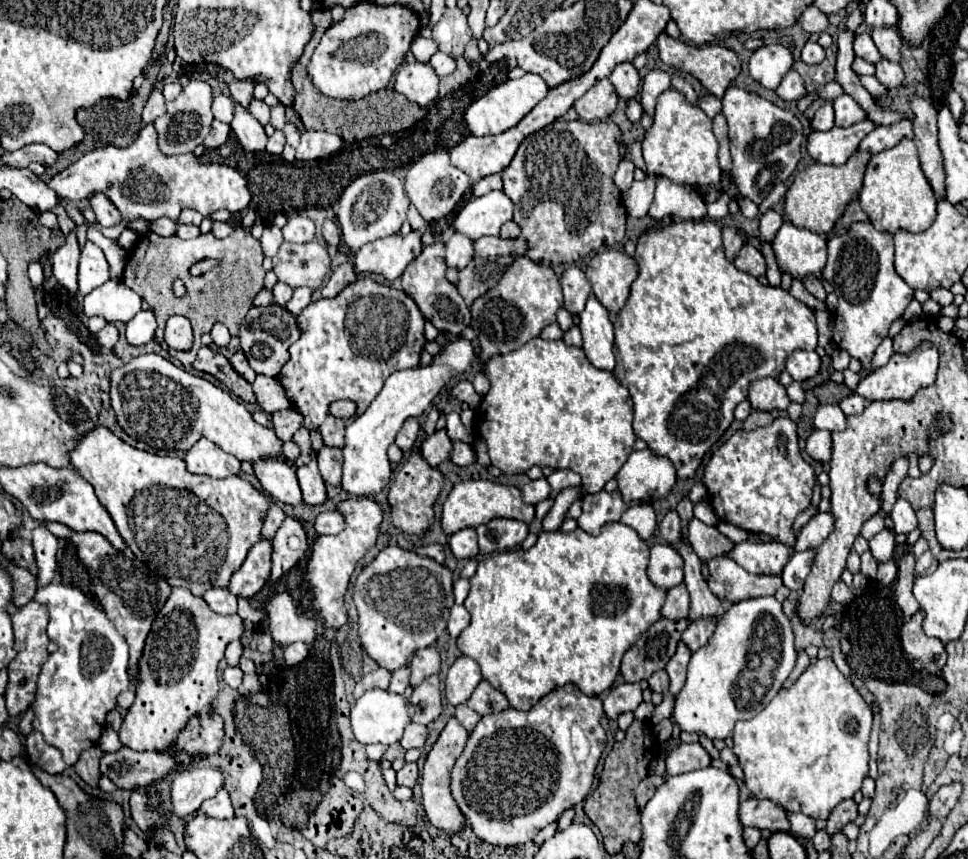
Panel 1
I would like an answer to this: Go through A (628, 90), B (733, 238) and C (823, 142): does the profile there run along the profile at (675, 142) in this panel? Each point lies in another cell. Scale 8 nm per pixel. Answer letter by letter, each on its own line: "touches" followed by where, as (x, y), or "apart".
A: apart
B: apart
C: apart

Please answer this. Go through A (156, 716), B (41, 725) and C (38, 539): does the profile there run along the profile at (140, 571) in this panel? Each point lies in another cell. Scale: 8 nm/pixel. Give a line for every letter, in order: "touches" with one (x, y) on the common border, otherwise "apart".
A: touches (149, 632)
B: touches (120, 635)
C: touches (51, 531)

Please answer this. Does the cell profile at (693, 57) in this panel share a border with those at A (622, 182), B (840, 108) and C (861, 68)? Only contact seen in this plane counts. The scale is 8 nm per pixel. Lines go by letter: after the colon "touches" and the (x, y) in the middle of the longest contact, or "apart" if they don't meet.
A: apart
B: apart
C: apart

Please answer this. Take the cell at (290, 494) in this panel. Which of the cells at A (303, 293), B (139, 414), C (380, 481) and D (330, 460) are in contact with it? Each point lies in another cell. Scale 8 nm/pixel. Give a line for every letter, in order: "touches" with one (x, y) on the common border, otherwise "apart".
A: apart
B: touches (269, 457)
C: apart
D: apart

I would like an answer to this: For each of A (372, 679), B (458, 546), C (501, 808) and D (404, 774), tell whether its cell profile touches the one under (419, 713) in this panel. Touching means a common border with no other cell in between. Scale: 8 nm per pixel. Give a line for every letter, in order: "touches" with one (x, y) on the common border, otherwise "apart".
A: apart
B: apart
C: apart
D: apart

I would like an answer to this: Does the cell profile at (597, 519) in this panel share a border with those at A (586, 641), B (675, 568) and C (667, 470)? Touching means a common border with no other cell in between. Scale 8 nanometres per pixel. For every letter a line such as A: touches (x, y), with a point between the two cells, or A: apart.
A: touches (598, 530)
B: apart
C: touches (623, 497)

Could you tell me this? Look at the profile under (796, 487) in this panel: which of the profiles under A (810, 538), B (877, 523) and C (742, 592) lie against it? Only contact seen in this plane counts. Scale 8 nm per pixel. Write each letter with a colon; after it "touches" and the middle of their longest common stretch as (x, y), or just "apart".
A: touches (795, 540)
B: apart
C: apart

